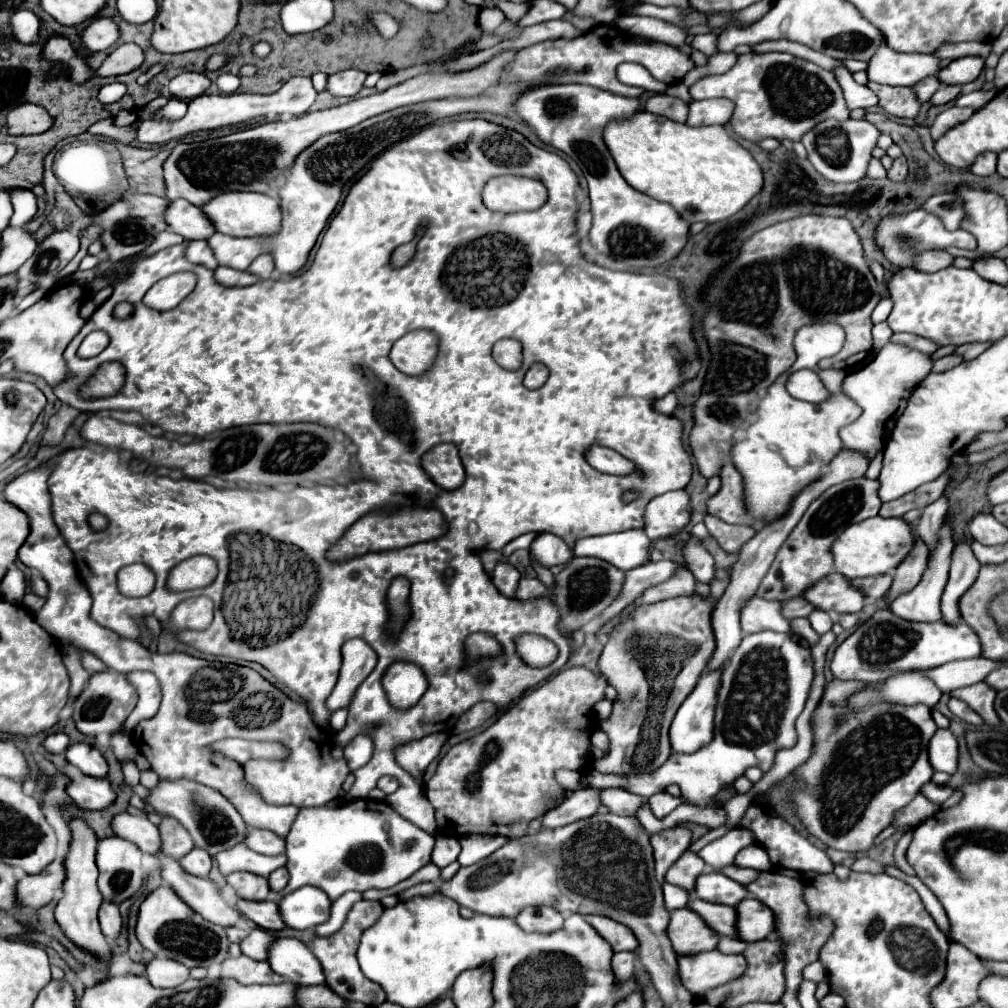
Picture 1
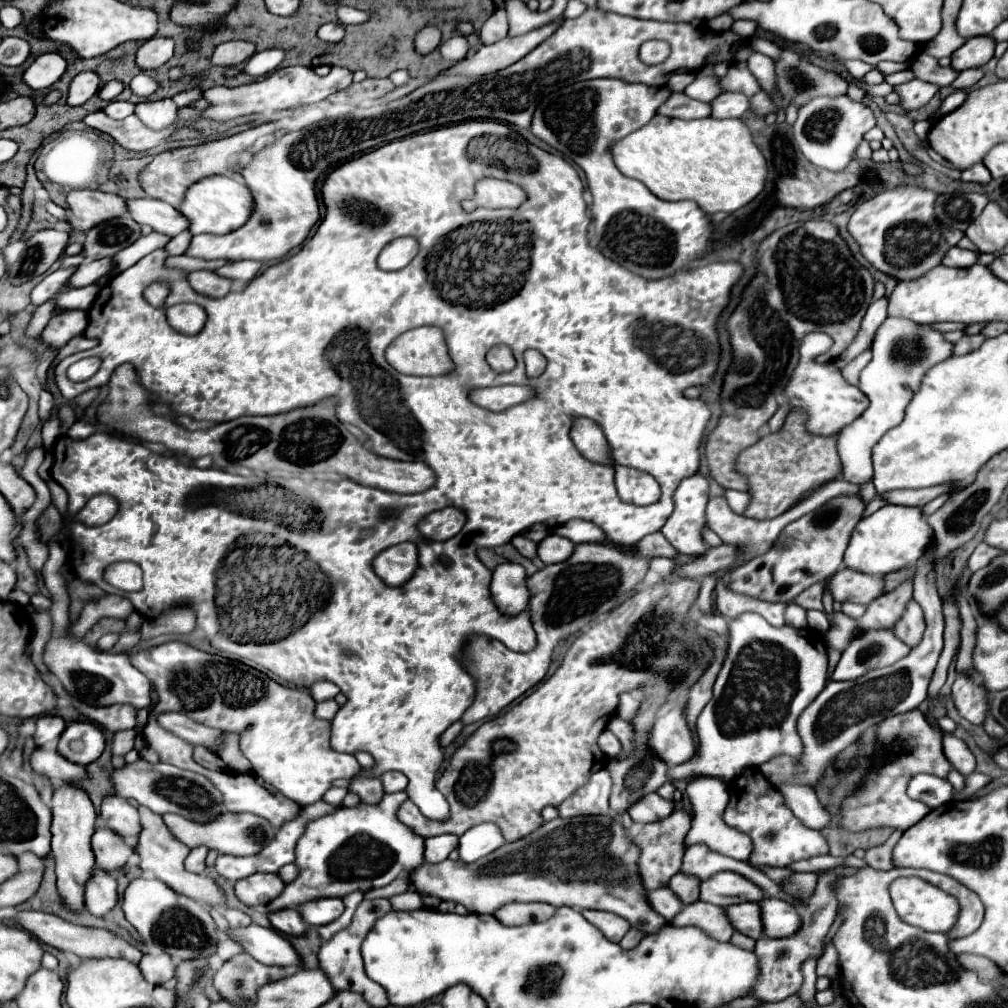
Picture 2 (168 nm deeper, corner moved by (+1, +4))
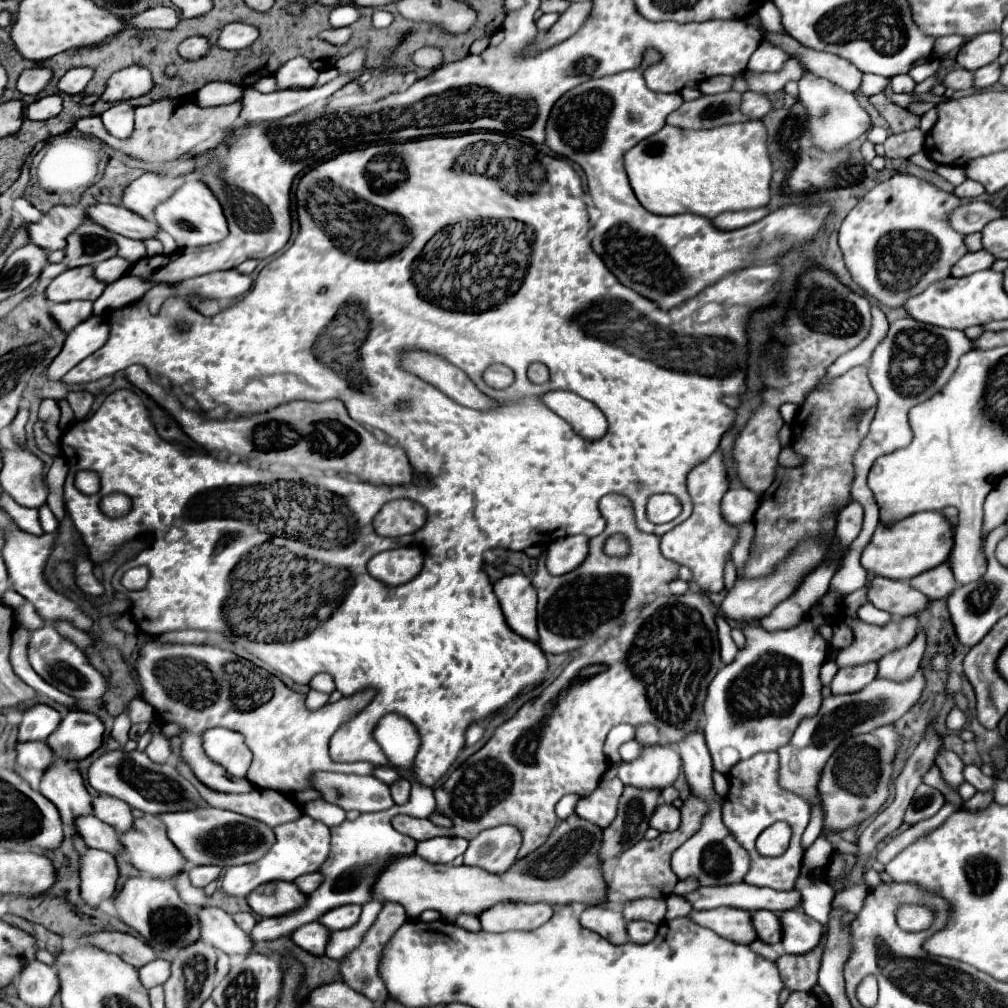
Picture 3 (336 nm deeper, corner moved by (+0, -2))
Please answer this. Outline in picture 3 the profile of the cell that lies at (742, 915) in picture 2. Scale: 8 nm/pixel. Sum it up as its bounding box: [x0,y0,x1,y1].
[754,911,782,945]

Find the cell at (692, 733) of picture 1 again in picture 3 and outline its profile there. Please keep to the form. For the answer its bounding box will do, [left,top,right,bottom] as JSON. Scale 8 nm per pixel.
[618,745,680,789]

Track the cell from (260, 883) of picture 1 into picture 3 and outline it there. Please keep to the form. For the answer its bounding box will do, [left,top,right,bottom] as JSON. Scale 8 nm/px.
[246,881,306,917]

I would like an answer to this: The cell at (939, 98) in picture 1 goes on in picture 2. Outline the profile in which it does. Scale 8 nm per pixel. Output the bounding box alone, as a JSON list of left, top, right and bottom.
[951,69,983,89]

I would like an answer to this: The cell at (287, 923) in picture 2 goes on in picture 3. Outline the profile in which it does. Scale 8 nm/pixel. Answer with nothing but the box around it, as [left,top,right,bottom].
[292,921,330,955]

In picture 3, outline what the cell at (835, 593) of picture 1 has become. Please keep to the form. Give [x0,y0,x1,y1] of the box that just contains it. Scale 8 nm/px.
[868,577,930,617]

